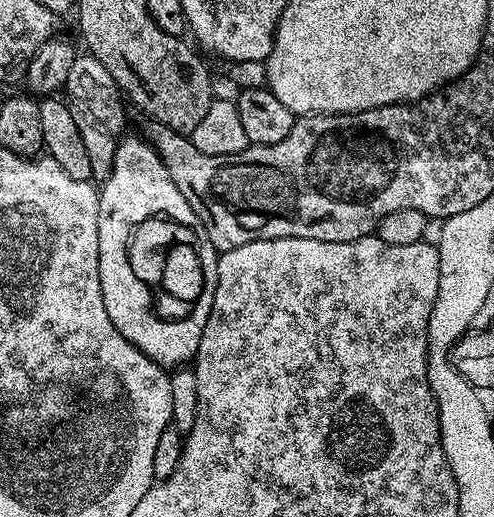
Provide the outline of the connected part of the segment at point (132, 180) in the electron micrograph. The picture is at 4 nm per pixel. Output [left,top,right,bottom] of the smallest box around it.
[98,135,218,370]

